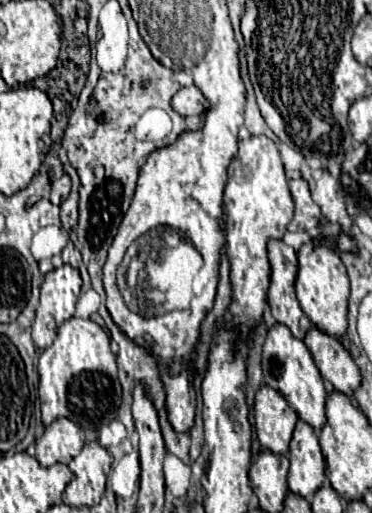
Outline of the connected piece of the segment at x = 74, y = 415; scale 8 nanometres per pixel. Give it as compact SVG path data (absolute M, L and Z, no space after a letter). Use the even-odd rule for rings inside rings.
M71 317L59 331L51 347L39 355L39 399L43 425L51 425L57 417L67 417L83 431L99 431L115 419L121 403L121 385L117 381L117 361L109 349L107 333L91 319Z

